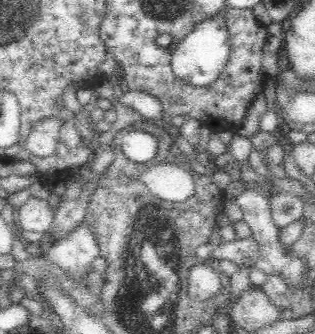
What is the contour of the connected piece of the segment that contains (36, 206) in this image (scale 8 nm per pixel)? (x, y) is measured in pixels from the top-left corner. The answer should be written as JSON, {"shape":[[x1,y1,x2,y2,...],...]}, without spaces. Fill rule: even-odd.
{"shape":[[30,197,17,210,22,231,30,230,44,234,52,226,55,210,44,198]]}

